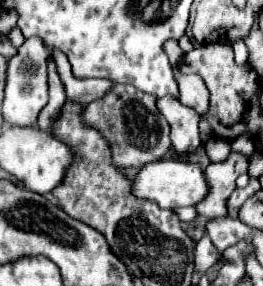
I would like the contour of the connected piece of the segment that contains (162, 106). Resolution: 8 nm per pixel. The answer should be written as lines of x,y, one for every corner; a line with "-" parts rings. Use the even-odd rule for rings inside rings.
163,96
163,98
157,101
157,108
165,116
165,120
169,122
171,126
171,144
173,144
173,150
179,154
179,156
187,156
191,152
195,152
195,148
201,144
201,138
199,138
199,116
193,108
187,108
183,106
175,96
-
169,104
175,106
173,112
167,112
169,110

